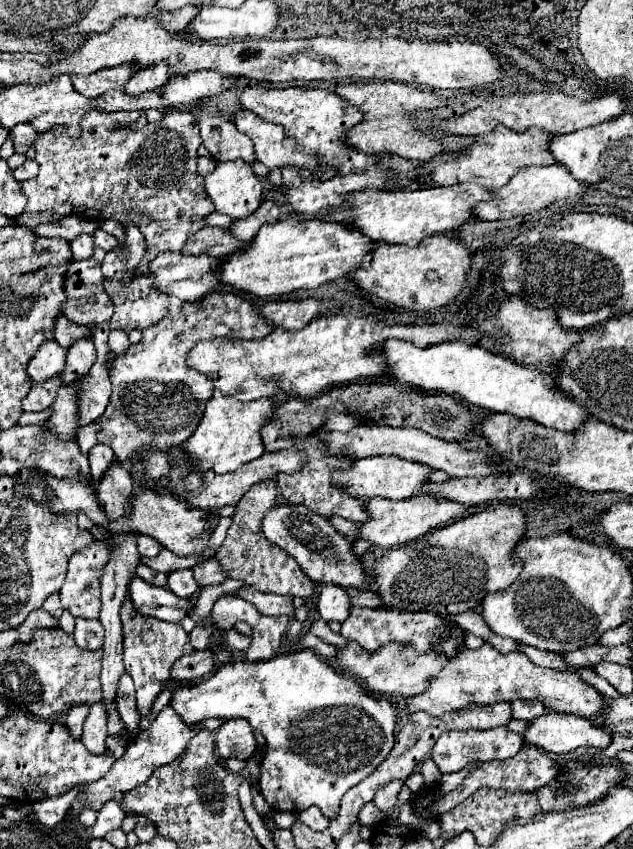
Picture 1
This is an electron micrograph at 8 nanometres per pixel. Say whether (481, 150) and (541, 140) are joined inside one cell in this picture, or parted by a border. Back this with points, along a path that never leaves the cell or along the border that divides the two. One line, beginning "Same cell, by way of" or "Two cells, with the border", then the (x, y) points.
Same cell, by way of (488, 151)

